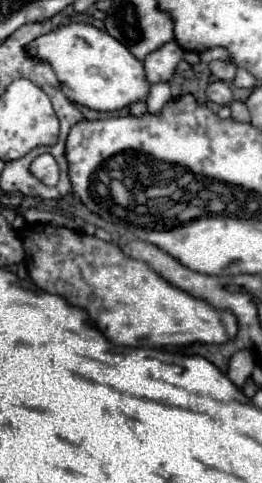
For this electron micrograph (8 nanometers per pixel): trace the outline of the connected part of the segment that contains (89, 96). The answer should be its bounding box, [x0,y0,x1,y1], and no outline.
[27,23,149,111]

